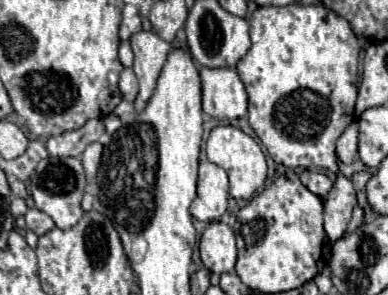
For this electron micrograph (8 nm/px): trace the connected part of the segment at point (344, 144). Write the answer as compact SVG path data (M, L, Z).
M352 122L352 126L348 126L348 130L344 130L344 134L338 140L338 158L344 164L352 164L358 158L358 122Z

